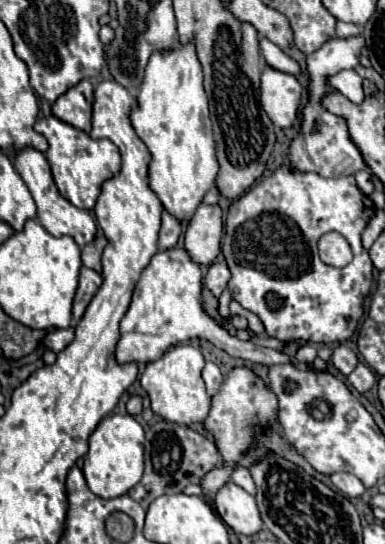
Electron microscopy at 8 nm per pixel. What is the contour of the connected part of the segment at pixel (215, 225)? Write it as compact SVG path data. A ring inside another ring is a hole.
M201 204L185 230L185 250L197 264L211 264L219 254L223 232L219 204Z

